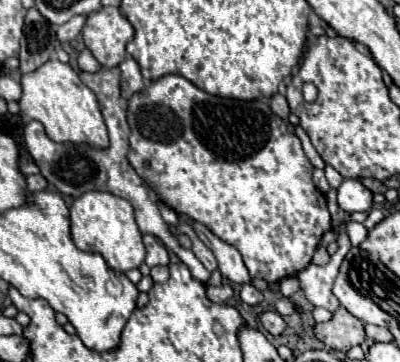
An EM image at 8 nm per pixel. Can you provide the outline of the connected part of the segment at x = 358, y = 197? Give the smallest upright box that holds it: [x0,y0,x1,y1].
[338,178,372,212]

